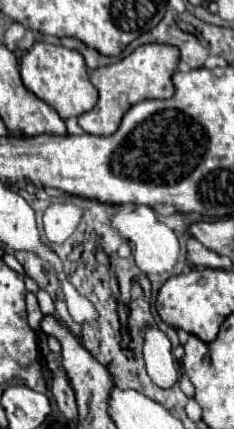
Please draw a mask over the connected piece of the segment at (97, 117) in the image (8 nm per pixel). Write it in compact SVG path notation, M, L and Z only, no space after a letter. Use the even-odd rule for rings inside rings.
M149 43L149 45L137 47L131 55L123 57L119 63L91 71L89 79L95 85L95 89L99 91L99 101L91 111L79 115L79 127L91 135L113 135L117 131L123 115L135 103L139 103L143 99L169 99L175 93L171 75L175 73L177 63L179 63L177 47Z

